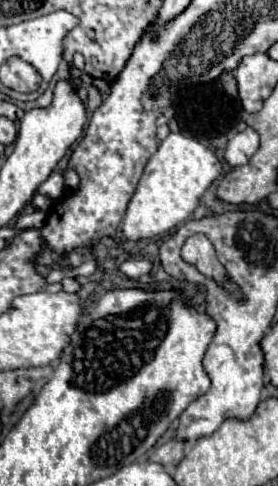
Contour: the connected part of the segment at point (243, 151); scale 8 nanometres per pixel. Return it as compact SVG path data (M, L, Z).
M246 127L244 131L240 131L232 139L228 139L224 159L234 167L246 165L250 161L250 157L258 151L258 145L260 145L260 135L252 127Z

